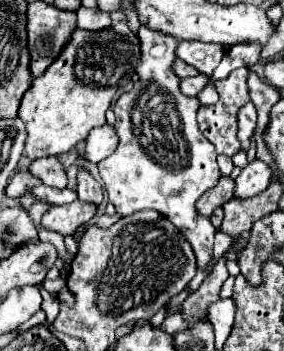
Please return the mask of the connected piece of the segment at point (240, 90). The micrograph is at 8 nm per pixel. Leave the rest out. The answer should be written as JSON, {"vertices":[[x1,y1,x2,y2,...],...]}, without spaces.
{"vertices":[[239,67,231,71,231,75,223,81,217,81,215,87,219,91,219,101,209,109,199,109,197,121,201,133,215,145,217,153,233,157,239,153,241,145,237,139,237,111,249,103,247,89,247,67]]}

